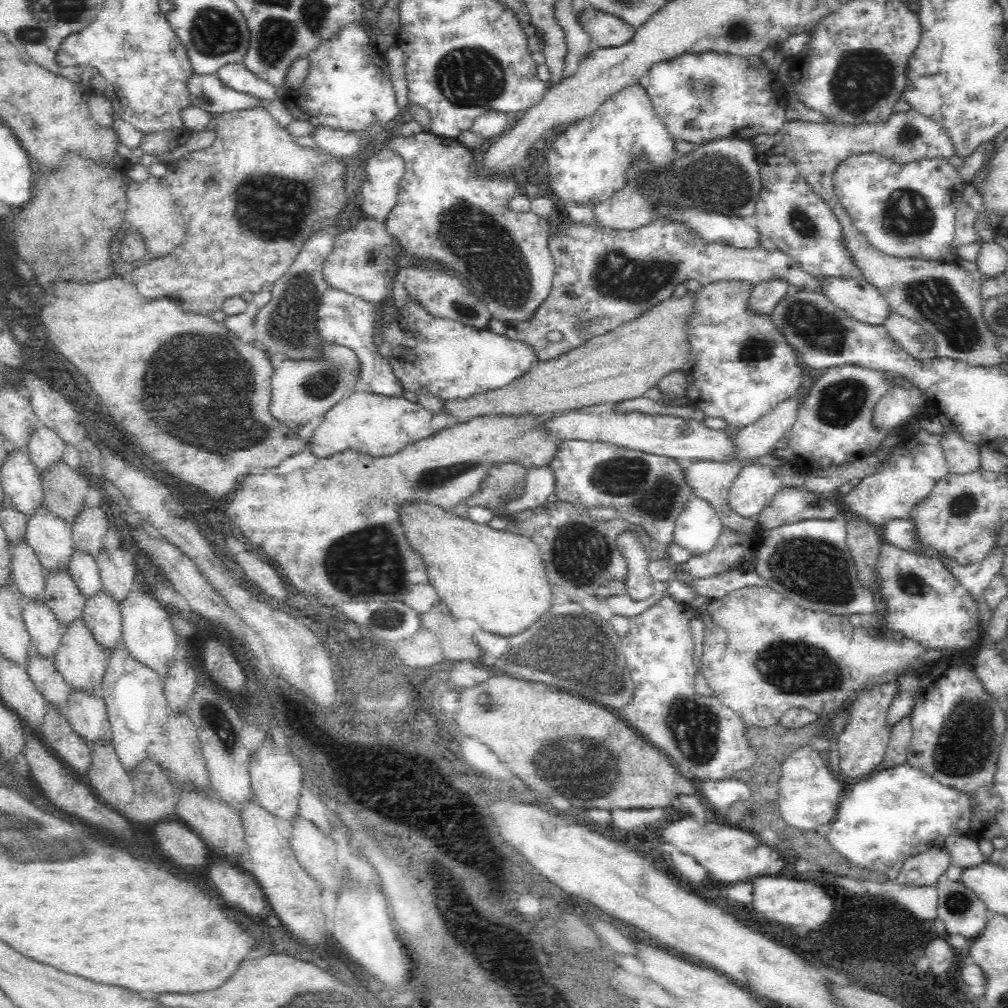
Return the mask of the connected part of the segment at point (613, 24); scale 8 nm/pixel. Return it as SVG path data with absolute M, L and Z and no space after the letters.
M586 6L584 14L578 20L584 28L584 32L590 36L594 48L620 48L634 40L636 28L628 26L616 16L594 12L590 6Z

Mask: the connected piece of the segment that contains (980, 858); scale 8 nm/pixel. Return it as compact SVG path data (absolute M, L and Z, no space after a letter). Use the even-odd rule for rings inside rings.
M962 834L962 836L948 836L942 848L948 854L950 866L958 866L964 872L970 870L970 868L976 868L976 866L980 866L980 864L984 864L988 860L982 854L980 842L978 840L972 840L966 834Z

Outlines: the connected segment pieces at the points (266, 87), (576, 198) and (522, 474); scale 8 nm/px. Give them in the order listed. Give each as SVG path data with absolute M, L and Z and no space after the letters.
M244 62L226 64L226 66L222 66L222 70L216 72L216 76L230 88L248 92L248 94L254 94L260 98L274 98L278 94L274 84L270 84L270 80L264 80L258 74L254 74L252 70L248 70Z
M624 86L590 116L576 120L560 134L552 152L548 154L550 184L558 198L572 198L572 202L604 202L620 186L632 182L642 186L640 172L662 168L664 162L676 156L674 140L668 128L658 120L650 98L636 86Z
M502 464L492 470L492 474L482 482L478 492L470 496L468 506L484 506L500 510L508 500L518 500L526 494L528 470L522 464Z

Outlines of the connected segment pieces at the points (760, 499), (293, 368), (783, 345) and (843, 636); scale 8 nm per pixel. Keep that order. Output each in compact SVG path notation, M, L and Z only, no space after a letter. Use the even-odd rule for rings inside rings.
M752 464L736 474L728 492L728 506L742 518L758 518L780 490L782 480L778 472L762 464Z
M318 342L314 354L304 358L286 358L274 372L274 414L286 422L296 420L314 420L322 414L328 414L338 402L348 394L356 392L356 382L362 380L362 360L360 356L344 344Z
M718 280L700 286L692 294L690 316L682 326L686 338L686 358L682 370L688 376L690 406L704 410L710 418L722 418L728 426L748 428L768 414L776 402L798 392L804 380L804 364L798 350L774 320L772 312L758 310L752 304L754 284L746 280Z
M746 586L746 588L740 588L740 590L734 590L734 592L728 592L724 598L718 598L708 604L708 608L698 614L698 618L704 622L704 634L702 634L702 676L708 680L708 686L710 690L714 690L714 696L730 706L742 720L746 726L756 726L756 728L768 728L772 724L778 724L778 718L782 714L786 714L786 710L790 708L806 708L810 712L816 712L816 714L832 714L836 708L842 708L844 704L848 704L848 700L856 694L856 690L860 692L860 688L866 686L866 682L870 682L872 678L878 678L886 672L892 672L892 670L898 670L902 672L906 666L914 666L920 658L920 654L926 654L918 642L912 642L908 638L904 638L902 642L896 642L890 638L890 634L886 638L882 638L882 634L878 636L872 636L870 630L866 632L862 626L852 626L848 616L842 616L842 614L830 614L830 612L824 612L824 610L808 610L808 608L802 608L802 606L796 606L792 600L784 598L782 594L778 594L776 590L772 590L770 586Z

